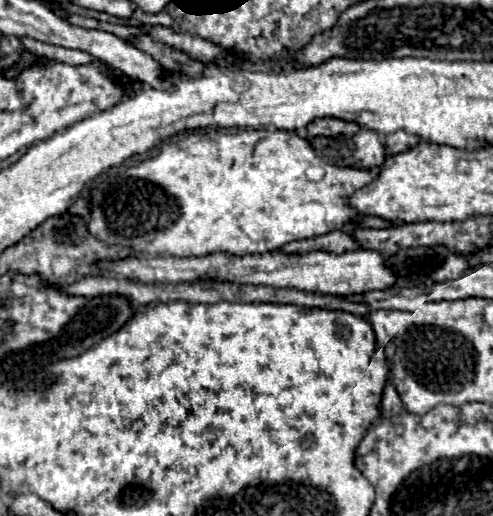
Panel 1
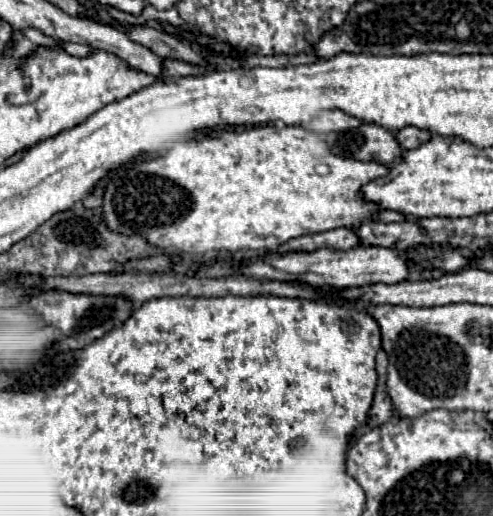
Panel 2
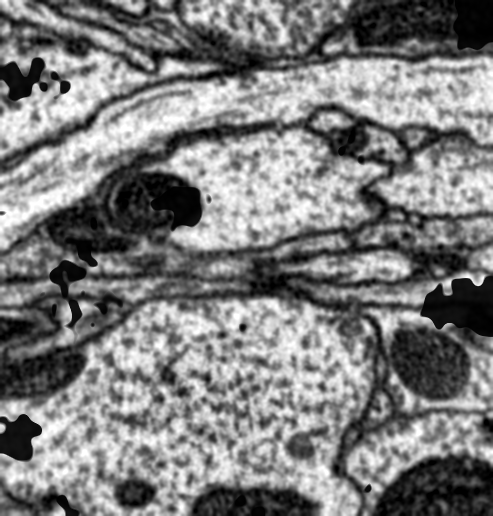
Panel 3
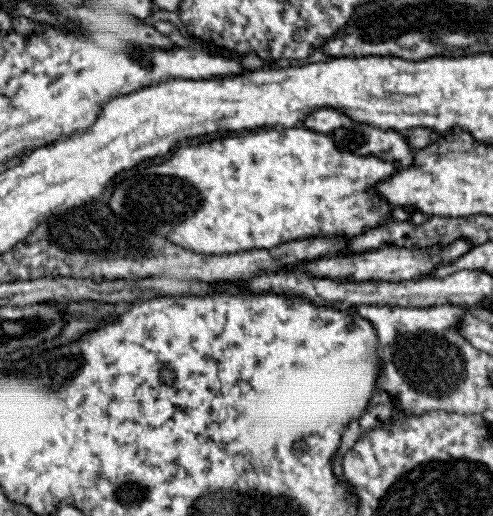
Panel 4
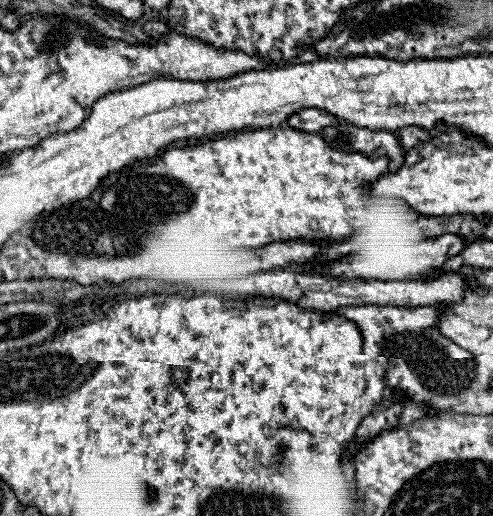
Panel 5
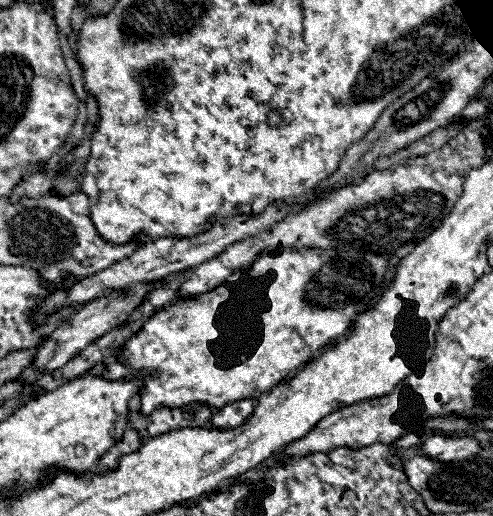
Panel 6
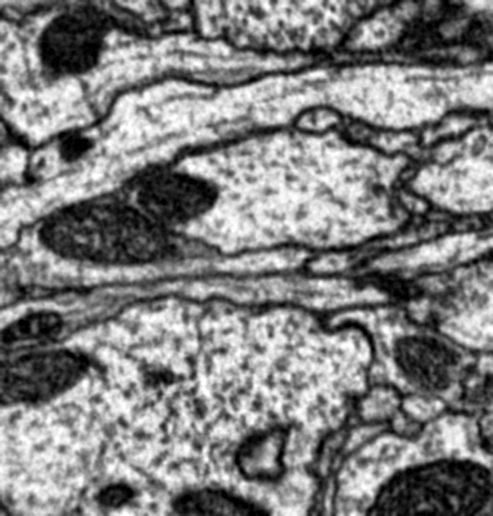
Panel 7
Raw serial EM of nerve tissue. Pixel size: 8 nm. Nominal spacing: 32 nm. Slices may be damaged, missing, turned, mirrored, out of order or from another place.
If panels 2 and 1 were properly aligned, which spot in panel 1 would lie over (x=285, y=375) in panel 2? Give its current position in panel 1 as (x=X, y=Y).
(x=278, y=380)

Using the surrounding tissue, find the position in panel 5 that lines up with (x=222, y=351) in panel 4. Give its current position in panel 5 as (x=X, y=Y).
(x=209, y=350)

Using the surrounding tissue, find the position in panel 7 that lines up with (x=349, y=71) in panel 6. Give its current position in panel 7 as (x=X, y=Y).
(x=78, y=389)

